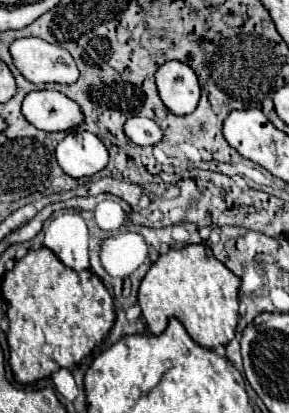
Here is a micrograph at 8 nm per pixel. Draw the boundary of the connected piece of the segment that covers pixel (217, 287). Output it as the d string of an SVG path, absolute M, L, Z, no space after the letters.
M188 244L180 250L168 250L150 266L140 284L138 304L150 332L162 334L168 318L176 316L196 344L214 350L234 338L238 324L238 284L240 278L216 260L208 246Z

